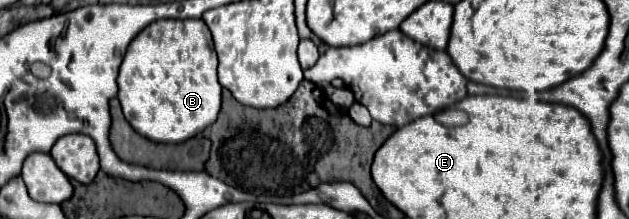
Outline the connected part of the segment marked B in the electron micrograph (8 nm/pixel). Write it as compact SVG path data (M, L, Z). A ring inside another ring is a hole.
M158 19L142 29L124 55L118 75L118 99L126 121L158 143L182 143L208 125L220 111L222 87L216 77L216 53L202 19Z

